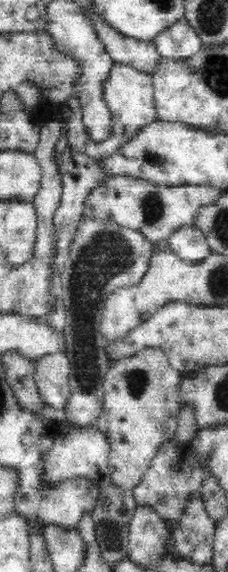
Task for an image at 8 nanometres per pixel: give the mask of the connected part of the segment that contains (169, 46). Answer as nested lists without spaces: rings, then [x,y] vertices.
[[[182,18],[157,30],[149,39],[156,50],[168,58],[190,58],[202,48],[198,35]]]

